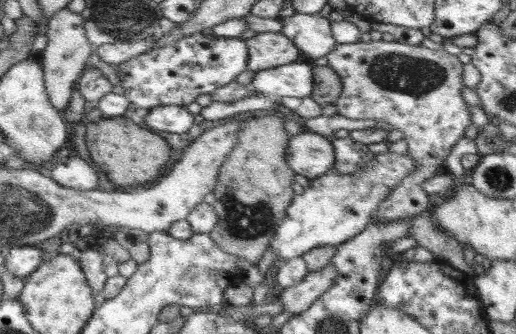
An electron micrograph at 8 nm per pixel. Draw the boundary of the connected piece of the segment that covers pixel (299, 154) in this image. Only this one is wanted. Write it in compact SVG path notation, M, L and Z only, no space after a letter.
M302 130L290 136L286 162L295 174L312 180L334 168L334 146L324 135Z

